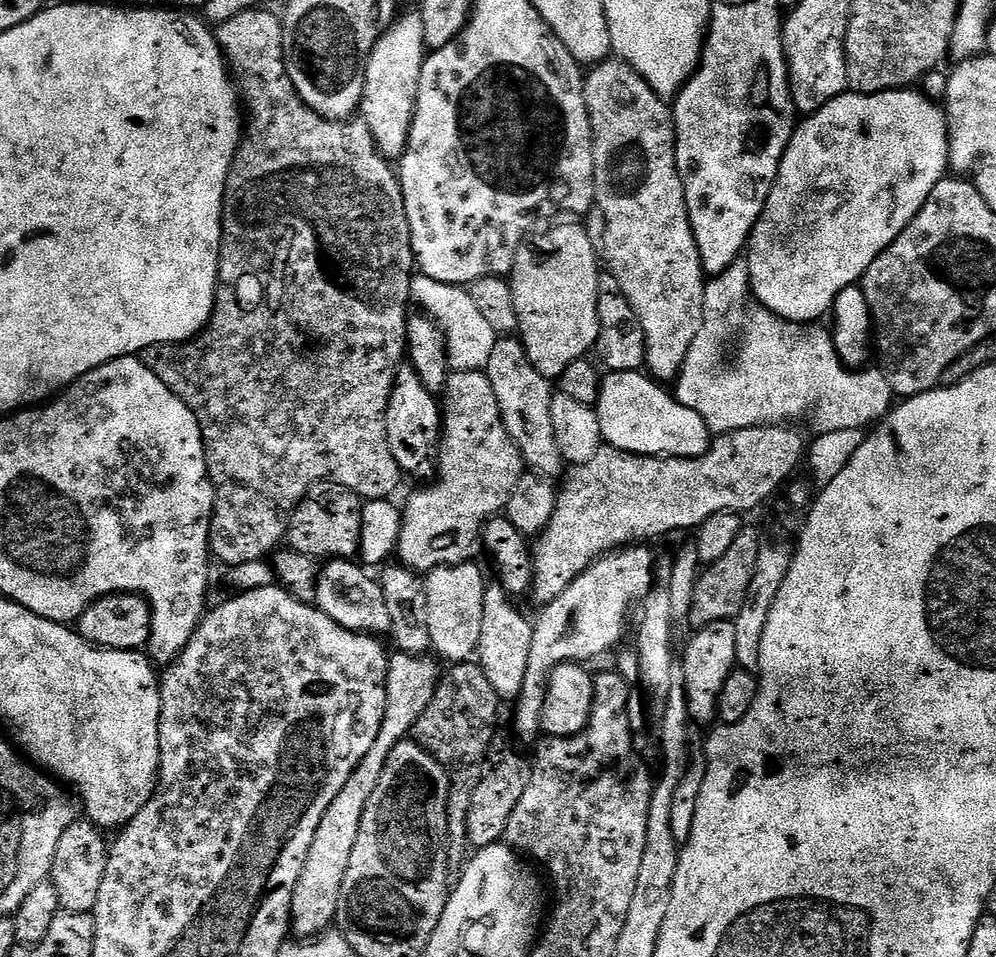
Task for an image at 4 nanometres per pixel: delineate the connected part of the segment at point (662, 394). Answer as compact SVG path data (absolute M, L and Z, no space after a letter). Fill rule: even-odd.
M608 372L600 385L600 400L594 405L605 445L635 456L705 456L714 434L690 406L682 406L663 383L639 372Z

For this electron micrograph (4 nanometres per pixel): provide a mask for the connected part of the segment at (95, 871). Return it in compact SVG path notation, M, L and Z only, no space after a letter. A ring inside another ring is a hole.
M84 818L77 819L62 834L62 842L58 844L56 858L52 863L51 883L56 885L61 909L65 912L91 913L98 902L98 890L102 890L102 882L108 865L109 841Z

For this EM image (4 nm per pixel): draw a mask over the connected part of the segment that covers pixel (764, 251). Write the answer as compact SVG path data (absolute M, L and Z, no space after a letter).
M897 90L894 92L879 92L878 94L862 94L861 92L847 91L844 95L834 98L826 106L822 106L822 110L811 113L807 117L808 120L804 125L801 123L799 127L795 129L788 143L788 149L784 151L784 157L780 163L780 169L776 175L776 180L772 183L772 189L770 194L766 198L766 206L762 210L762 214L758 218L758 222L754 226L754 230L748 235L748 242L746 245L746 259L748 261L748 283L750 285L750 292L753 297L764 307L769 308L775 316L780 316L783 320L790 320L793 324L799 324L801 326L807 325L809 322L816 322L819 316L827 317L832 310L832 303L838 298L838 294L842 294L842 290L859 285L864 279L866 270L874 262L874 258L878 258L878 254L882 254L888 247L893 244L898 238L898 234L902 234L902 230L907 226L912 219L915 218L922 210L922 206L930 198L930 194L934 190L934 186L938 186L940 180L945 179L946 173L949 171L950 165L948 162L948 118L945 109L941 107L935 100L928 99L927 95L920 90Z

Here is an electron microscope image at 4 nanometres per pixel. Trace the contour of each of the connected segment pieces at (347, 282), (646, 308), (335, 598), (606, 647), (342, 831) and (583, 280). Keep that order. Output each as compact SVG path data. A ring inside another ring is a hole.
M263 7L252 8L214 28L216 41L224 52L231 75L239 91L248 92L248 100L246 96L246 127L242 132L240 147L236 149L236 158L232 161L232 173L228 176L224 201L224 237L220 243L220 278L212 317L204 331L192 339L178 344L155 344L153 348L145 348L142 353L144 363L187 404L200 424L204 456L208 460L208 476L216 491L210 552L225 566L271 557L285 543L296 507L304 501L304 495L322 480L332 480L335 484L346 486L365 501L389 499L393 495L391 492L402 481L400 467L388 445L387 406L395 386L396 371L405 359L408 347L408 306L412 300L412 268L416 264L416 255L412 253L410 222L406 218L400 178L390 161L378 150L363 119L328 120L306 106L294 82L290 82L284 61L284 21L277 13L275 16L272 12L264 11Z
M619 58L601 60L595 65L587 73L584 93L594 142L595 207L598 212L600 208L604 215L602 252L607 267L618 278L618 286L622 286L622 294L630 298L630 306L634 306L634 314L644 331L648 347L647 371L657 381L672 382L679 376L686 354L690 354L690 346L704 321L706 283L698 242L690 224L682 178L676 165L676 126L672 108Z
M332 558L321 567L316 581L315 603L321 612L338 622L351 632L371 634L377 638L391 633L392 622L390 606L386 606L384 585L379 579L371 576L363 563L352 558ZM328 564L328 565L327 565ZM368 571L368 572L367 572Z
M629 546L614 552L609 552L607 556L601 556L591 564L588 569L558 598L551 600L549 604L543 605L539 609L540 617L535 617L532 626L532 641L530 642L530 659L526 665L526 679L522 682L520 695L514 701L516 707L516 732L520 736L537 735L540 732L542 722L542 706L544 705L544 693L548 687L548 675L560 664L569 662L589 662L595 656L600 656L603 652L608 652L620 640L620 635L624 632L624 627L628 624L628 615L632 612L632 603L643 602L648 596L654 583L654 569L658 563L657 557L652 557L652 552L648 546Z
M397 651L395 655L388 661L386 714L378 730L378 738L374 738L374 746L366 750L366 758L362 758L354 774L350 774L346 786L342 786L342 794L338 794L338 798L334 798L334 802L326 810L322 826L318 826L318 834L314 834L306 866L298 878L298 886L294 886L290 928L295 935L297 932L297 937L315 938L333 927L338 898L342 894L342 878L346 878L346 866L350 866L350 854L354 850L354 842L358 842L362 814L378 786L378 778L382 778L386 758L390 758L390 750L394 750L394 746L409 739L418 718L426 714L426 706L430 706L436 693L436 685L440 682L442 668L431 660L431 655L412 656L401 651Z
M572 222L576 224L560 224L557 228L552 228L549 232L544 232L541 236L533 235L530 242L521 244L520 249L516 252L516 261L510 273L510 283L514 290L514 310L518 310L518 329L519 339L522 341L524 348L528 351L530 362L540 371L543 376L549 378L559 378L562 370L566 370L566 366L570 366L570 362L575 360L583 360L589 355L588 351L597 347L600 338L600 327L598 326L598 286L600 285L600 277L602 275L602 260L598 255L598 248L592 245L592 236L586 229L580 225L580 222Z

